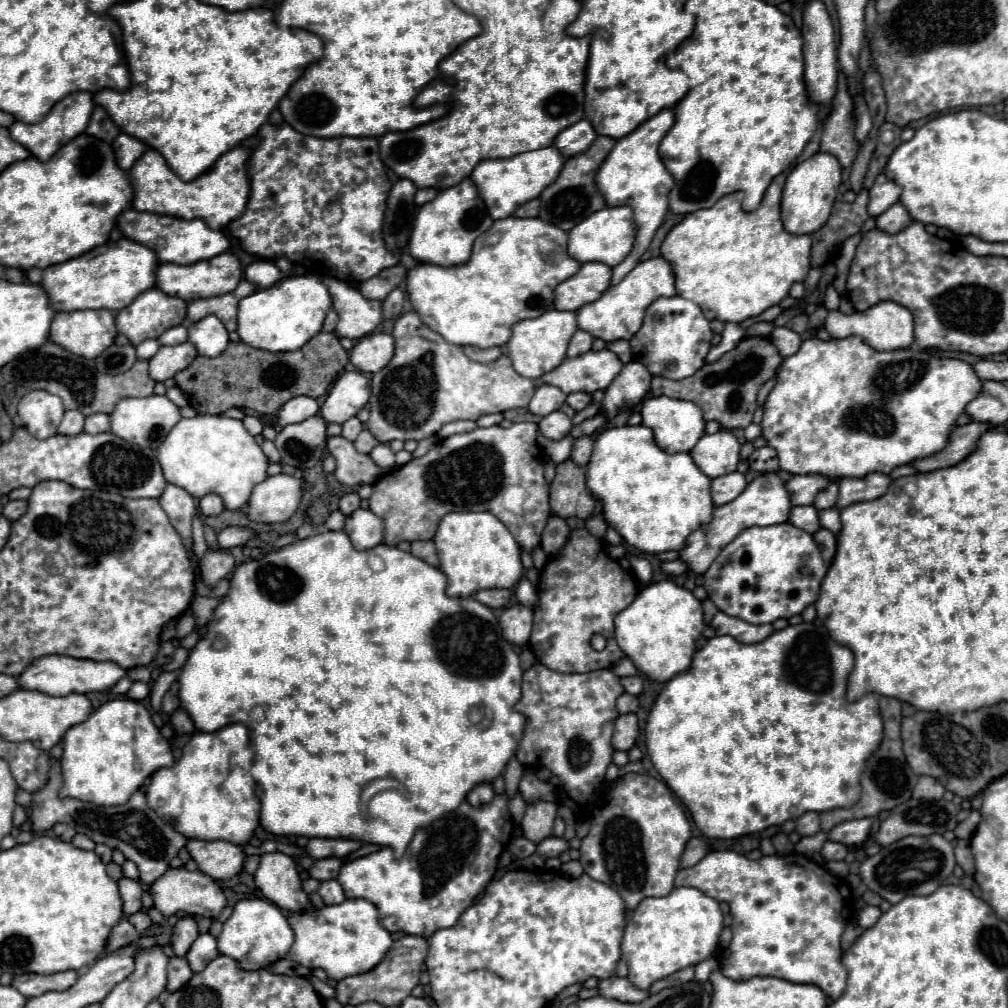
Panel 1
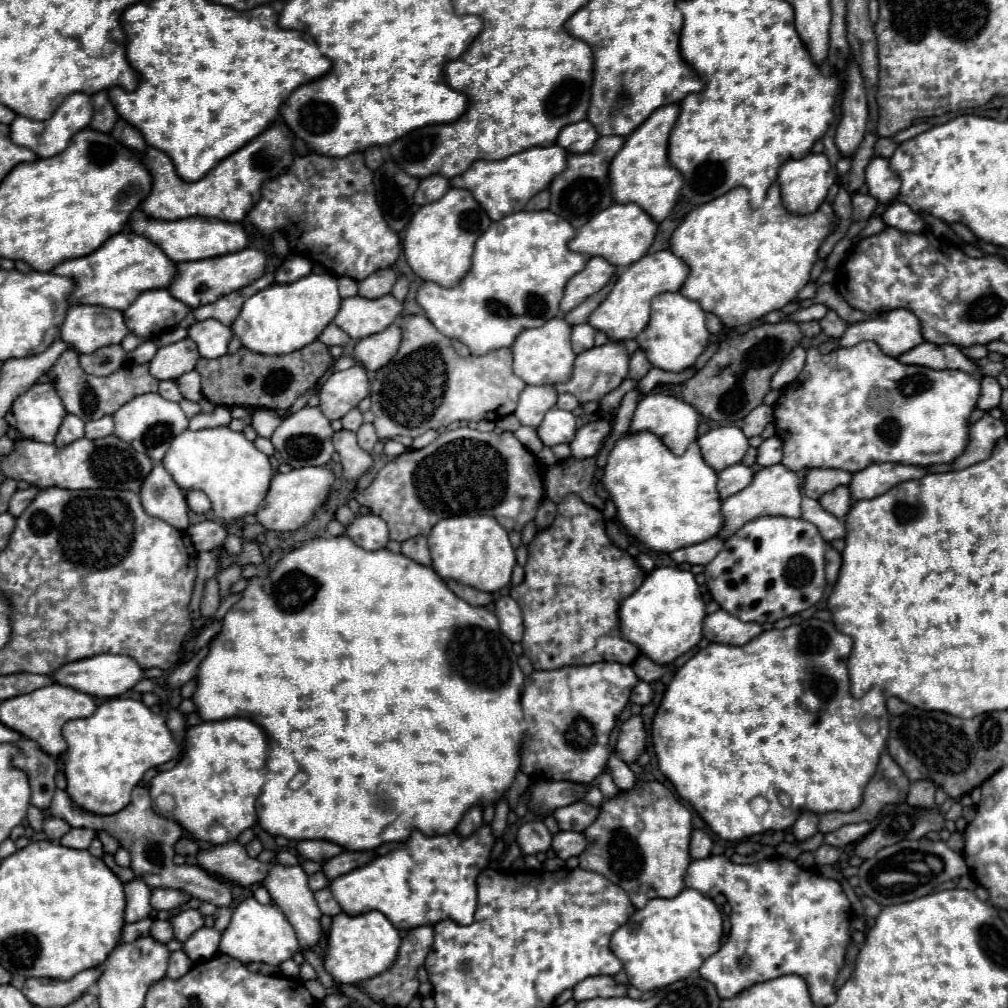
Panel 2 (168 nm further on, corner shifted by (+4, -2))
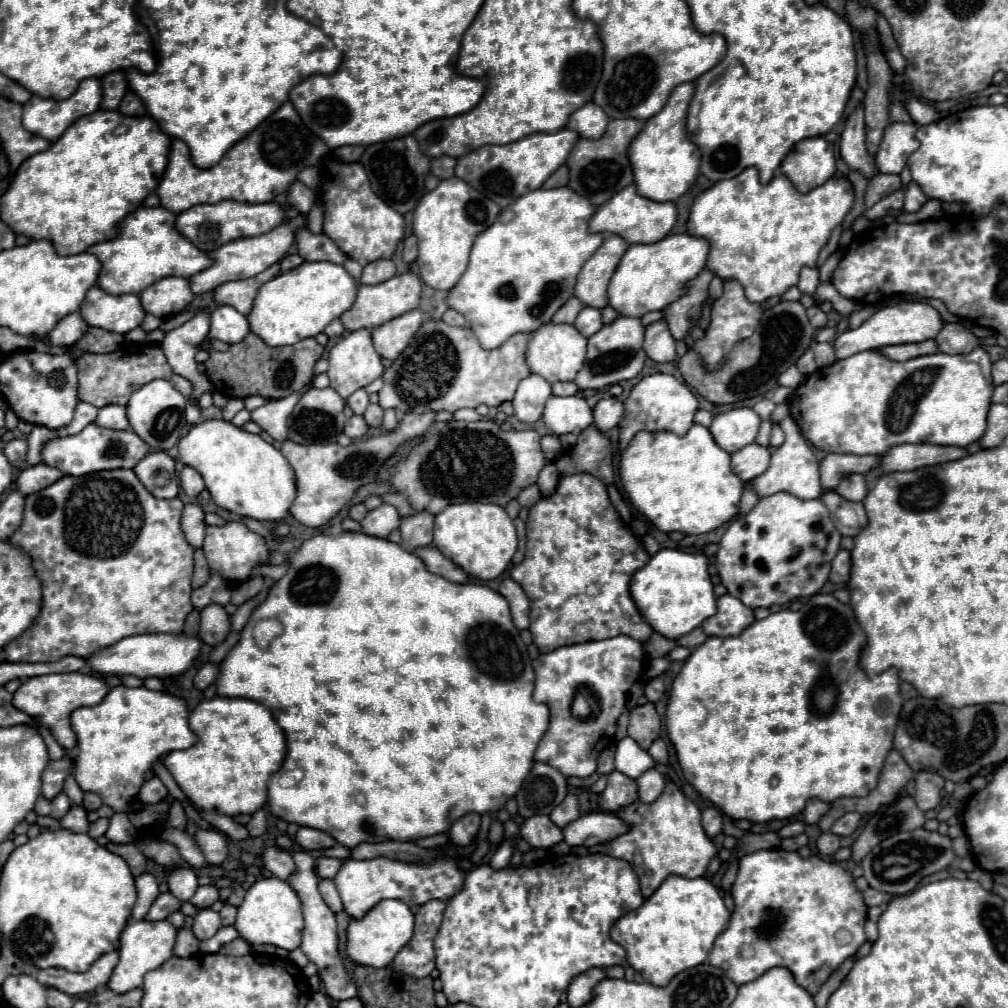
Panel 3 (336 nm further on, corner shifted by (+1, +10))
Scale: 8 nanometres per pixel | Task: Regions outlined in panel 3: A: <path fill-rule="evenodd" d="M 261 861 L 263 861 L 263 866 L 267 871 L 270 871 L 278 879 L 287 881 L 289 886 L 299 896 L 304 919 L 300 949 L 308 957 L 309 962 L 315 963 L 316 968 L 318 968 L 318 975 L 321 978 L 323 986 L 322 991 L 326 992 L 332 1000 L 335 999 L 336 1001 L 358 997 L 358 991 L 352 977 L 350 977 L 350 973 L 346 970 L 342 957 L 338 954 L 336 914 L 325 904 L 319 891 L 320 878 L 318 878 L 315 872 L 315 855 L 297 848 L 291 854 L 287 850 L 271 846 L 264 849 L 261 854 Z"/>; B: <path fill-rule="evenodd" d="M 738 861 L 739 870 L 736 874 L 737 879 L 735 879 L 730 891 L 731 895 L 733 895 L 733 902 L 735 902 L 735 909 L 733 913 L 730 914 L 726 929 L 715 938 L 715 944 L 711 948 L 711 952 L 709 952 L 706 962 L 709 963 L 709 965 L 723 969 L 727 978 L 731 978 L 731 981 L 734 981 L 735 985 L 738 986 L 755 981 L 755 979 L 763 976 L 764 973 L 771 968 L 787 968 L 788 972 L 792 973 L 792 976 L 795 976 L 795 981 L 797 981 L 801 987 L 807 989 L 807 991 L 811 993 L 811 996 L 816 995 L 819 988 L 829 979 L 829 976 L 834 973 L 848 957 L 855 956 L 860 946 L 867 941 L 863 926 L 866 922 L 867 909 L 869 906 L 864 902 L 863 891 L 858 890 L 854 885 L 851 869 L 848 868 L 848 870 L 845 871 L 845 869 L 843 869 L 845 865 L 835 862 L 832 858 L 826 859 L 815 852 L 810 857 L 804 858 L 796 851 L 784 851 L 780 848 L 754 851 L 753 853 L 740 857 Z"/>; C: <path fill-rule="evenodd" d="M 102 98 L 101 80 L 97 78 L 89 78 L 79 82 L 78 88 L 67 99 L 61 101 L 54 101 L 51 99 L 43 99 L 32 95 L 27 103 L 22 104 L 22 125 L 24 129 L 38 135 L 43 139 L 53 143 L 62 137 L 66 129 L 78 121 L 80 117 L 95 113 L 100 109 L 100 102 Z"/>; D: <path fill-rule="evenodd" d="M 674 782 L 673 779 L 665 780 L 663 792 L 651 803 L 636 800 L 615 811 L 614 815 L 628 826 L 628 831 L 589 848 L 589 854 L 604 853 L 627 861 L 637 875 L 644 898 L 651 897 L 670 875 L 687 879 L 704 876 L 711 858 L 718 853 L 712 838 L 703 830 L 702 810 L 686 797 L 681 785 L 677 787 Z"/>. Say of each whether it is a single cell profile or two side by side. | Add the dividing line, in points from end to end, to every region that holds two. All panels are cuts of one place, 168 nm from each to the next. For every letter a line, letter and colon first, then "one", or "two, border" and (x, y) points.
A: two, border (292, 854), (294, 869), (286, 880)
B: one
C: one
D: one

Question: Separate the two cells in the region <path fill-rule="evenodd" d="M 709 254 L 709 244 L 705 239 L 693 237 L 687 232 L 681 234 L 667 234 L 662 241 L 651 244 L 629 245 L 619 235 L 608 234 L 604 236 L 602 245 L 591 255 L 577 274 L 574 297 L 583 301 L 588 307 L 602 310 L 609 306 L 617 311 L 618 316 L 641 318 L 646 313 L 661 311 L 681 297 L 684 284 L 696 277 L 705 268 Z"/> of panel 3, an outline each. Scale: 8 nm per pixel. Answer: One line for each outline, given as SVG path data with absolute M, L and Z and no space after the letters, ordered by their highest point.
M687 232L667 234L662 241L651 244L629 245L611 276L607 289L608 306L622 317L641 318L650 311L661 311L681 297L684 284L705 268L708 254L708 241Z
M605 235L602 245L577 274L574 297L588 307L602 310L608 306L609 282L627 248L629 244L619 235Z

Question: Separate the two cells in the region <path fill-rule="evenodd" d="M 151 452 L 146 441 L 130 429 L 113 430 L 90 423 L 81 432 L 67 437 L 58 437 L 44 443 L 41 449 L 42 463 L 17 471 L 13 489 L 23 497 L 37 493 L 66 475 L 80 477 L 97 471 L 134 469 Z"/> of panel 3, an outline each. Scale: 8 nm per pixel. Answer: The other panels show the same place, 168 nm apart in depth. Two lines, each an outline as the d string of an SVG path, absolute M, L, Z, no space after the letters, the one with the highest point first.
M90 423L81 432L67 437L58 437L44 443L41 449L42 463L59 469L64 476L80 477L97 471L112 469L134 469L151 452L146 441L130 429L113 430Z
M39 463L34 467L26 467L17 471L12 488L26 497L47 488L61 477L64 477L64 473L59 469Z

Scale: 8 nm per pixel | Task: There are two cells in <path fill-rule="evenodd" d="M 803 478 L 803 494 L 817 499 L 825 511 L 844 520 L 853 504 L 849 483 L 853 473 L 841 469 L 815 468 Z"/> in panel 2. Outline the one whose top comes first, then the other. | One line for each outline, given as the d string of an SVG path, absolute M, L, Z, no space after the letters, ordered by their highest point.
M815 468L807 471L803 478L803 494L820 500L825 493L839 486L849 486L853 473L841 469Z
M849 486L836 487L833 491L820 497L819 502L825 511L832 513L840 520L844 520L853 504L851 490Z

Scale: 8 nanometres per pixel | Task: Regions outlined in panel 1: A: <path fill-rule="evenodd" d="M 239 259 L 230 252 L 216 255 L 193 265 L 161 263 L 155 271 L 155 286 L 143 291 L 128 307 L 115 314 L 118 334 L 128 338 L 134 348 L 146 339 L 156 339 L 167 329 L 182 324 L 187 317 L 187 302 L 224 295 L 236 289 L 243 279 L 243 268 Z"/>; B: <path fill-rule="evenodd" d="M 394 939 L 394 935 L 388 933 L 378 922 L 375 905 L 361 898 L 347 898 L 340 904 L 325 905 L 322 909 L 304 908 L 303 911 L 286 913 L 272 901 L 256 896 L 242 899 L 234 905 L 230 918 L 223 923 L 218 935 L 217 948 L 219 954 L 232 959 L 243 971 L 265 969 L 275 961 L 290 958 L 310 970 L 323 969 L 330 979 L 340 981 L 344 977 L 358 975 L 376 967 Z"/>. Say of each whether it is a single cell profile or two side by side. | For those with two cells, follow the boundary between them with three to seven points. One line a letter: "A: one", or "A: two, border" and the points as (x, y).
A: two, border (155, 286), (166, 294), (178, 296), (187, 301)
B: two, border (288, 913), (286, 917), (289, 927), (293, 932), (293, 942), (287, 951), (287, 957)

